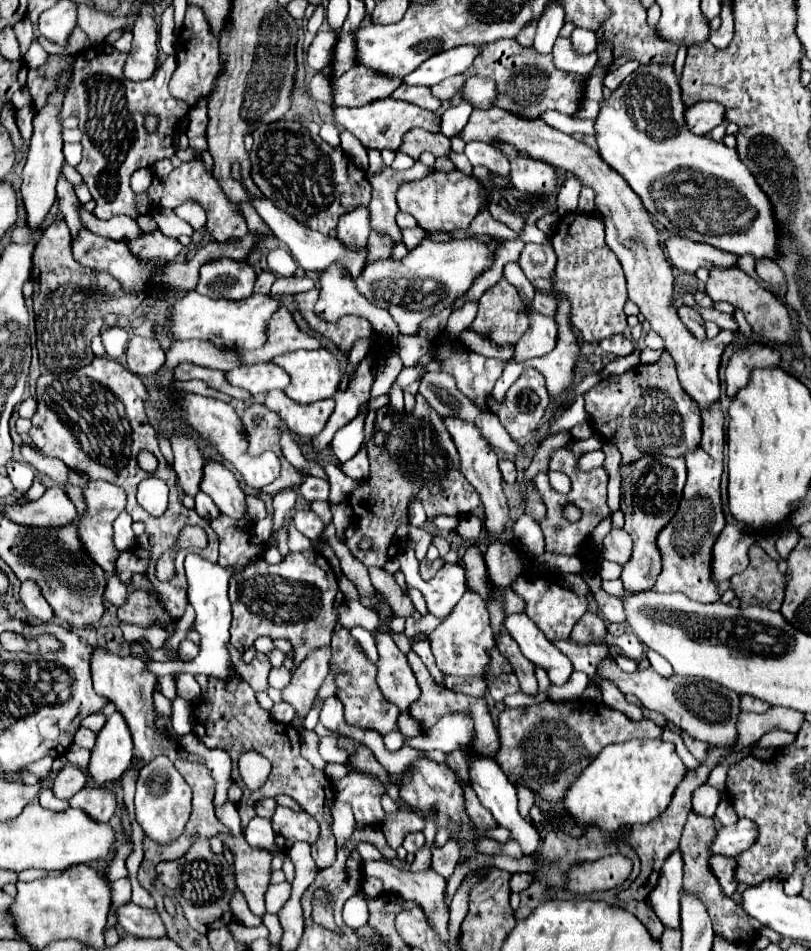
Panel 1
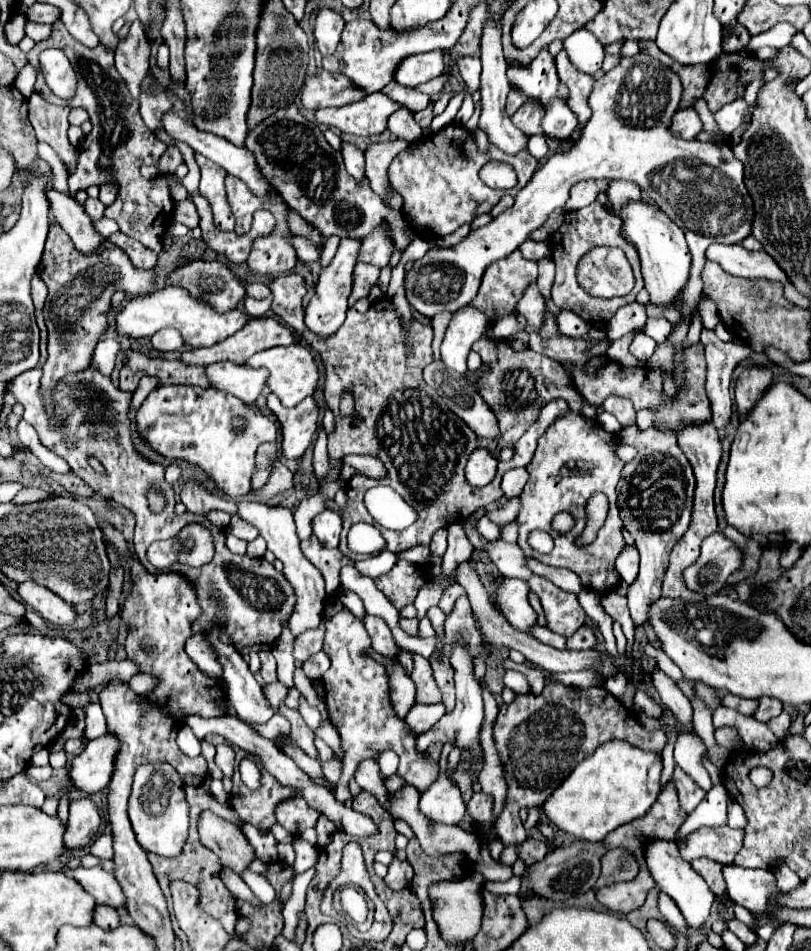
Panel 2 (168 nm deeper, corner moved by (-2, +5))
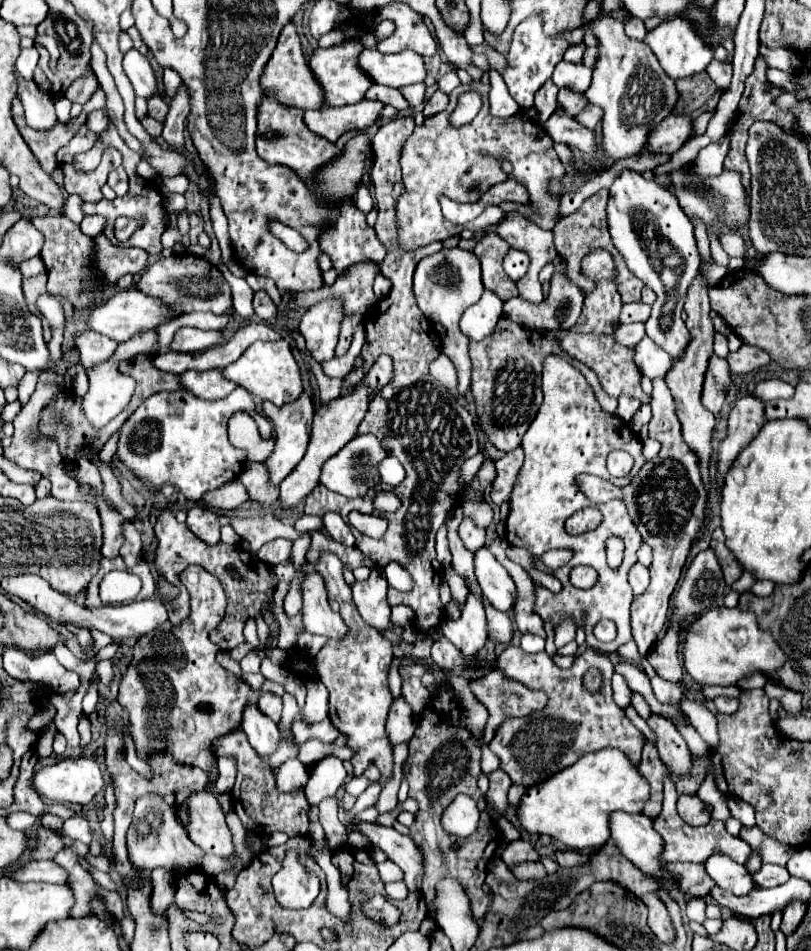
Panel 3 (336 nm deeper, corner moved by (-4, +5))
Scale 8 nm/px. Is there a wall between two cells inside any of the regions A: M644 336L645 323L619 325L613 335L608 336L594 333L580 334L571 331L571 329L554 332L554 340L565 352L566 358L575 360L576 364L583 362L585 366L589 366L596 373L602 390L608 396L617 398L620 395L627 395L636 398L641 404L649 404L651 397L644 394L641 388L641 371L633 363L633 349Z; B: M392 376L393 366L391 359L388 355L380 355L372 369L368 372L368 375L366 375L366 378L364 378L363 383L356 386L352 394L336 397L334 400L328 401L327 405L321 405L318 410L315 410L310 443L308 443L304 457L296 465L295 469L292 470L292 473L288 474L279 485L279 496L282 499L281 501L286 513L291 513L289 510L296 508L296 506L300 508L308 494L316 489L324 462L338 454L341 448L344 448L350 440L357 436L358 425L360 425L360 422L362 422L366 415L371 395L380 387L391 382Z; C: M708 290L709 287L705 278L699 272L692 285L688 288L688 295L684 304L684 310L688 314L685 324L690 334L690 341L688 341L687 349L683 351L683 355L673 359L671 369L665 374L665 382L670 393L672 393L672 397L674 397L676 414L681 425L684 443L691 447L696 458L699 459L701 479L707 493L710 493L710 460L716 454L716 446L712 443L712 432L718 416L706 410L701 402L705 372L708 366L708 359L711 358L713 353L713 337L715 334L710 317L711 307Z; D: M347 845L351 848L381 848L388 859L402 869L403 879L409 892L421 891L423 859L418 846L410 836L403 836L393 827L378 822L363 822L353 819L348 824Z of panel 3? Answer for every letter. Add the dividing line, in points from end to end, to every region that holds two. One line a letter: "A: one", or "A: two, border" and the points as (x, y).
A: two, border (613, 335), (612, 337), (616, 343), (633, 348)
B: one
C: one
D: two, border (349, 833), (351, 831), (359, 831), (373, 845)

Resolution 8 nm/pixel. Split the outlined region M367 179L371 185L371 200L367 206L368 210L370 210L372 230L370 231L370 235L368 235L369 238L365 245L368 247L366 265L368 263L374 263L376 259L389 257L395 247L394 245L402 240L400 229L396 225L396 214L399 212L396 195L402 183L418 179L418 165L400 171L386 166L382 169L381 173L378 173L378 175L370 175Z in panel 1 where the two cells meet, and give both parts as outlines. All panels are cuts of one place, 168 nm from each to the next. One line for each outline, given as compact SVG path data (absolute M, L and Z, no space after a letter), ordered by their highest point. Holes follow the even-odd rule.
M418 165L407 170L395 170L390 166L384 167L378 175L367 178L371 185L370 210L371 227L373 230L388 234L396 245L402 240L396 214L399 212L396 195L404 182L418 179Z
M373 229L370 232L368 241L365 245L368 247L366 265L368 265L368 263L374 263L376 259L389 257L395 247L392 238L388 234Z

